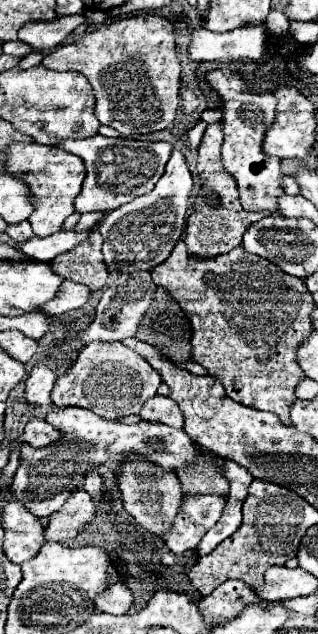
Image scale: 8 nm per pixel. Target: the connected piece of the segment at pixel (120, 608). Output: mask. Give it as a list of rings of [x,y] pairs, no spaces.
[[[122,581],[114,583],[108,587],[108,591],[104,591],[100,597],[96,597],[96,609],[104,611],[104,613],[112,613],[112,615],[120,615],[126,613],[132,605],[134,597],[132,591],[128,591],[124,587]]]

